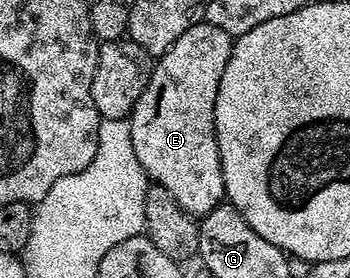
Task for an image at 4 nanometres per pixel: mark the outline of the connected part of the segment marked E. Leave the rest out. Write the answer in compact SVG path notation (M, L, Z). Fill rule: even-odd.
M196 21L165 54L158 56L148 84L129 116L133 153L137 153L148 180L169 189L169 197L196 217L208 215L225 199L215 136L215 102L232 42L233 36L225 29Z

